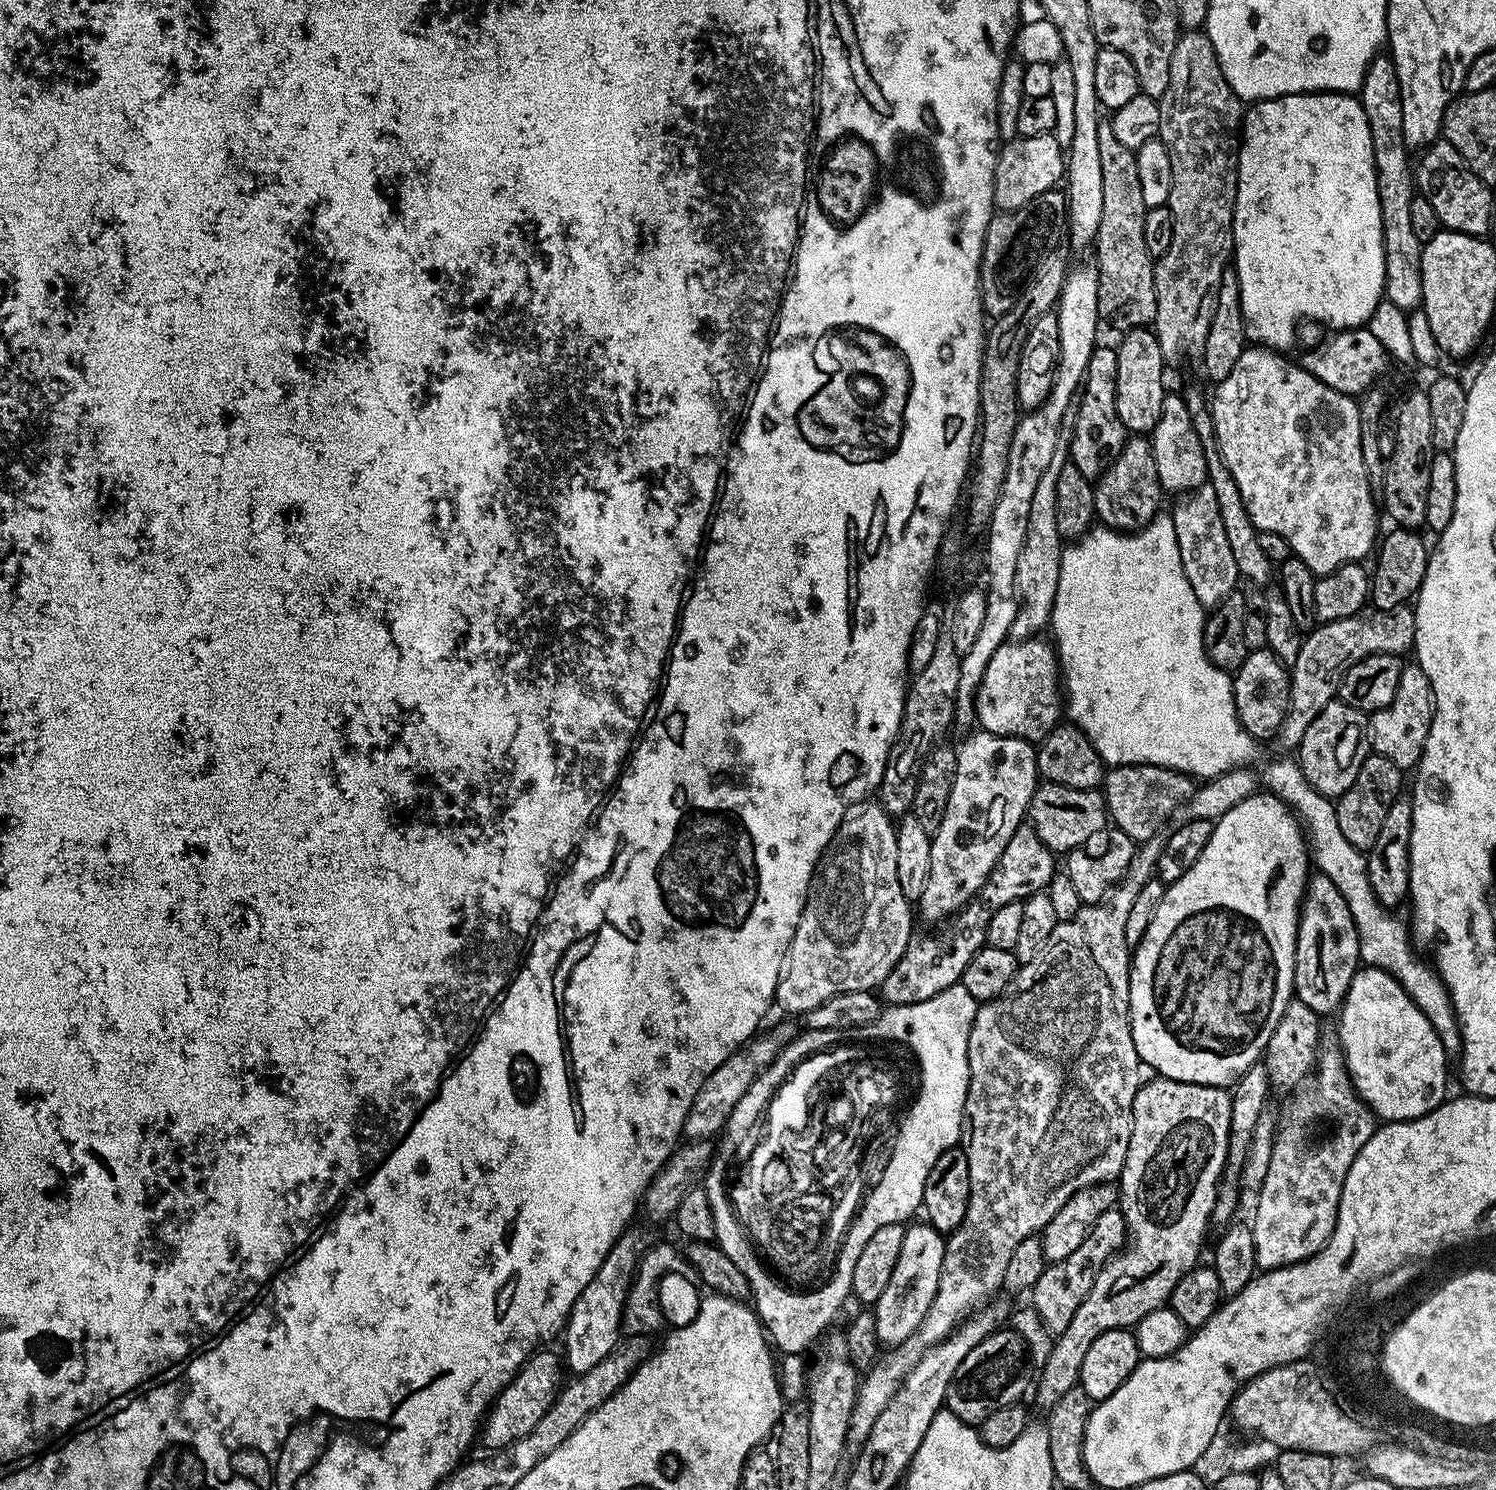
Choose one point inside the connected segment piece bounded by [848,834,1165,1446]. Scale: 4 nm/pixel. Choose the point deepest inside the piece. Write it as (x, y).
(1054, 1071)

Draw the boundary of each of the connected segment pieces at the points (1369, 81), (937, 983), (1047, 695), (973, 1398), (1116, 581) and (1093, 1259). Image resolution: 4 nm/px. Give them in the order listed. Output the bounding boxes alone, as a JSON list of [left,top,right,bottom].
[[1358,54,1422,313],[878,894,994,1006],[975,639,1062,742],[947,1330,1030,1426],[1050,515,1257,778],[1030,1210,1126,1338]]

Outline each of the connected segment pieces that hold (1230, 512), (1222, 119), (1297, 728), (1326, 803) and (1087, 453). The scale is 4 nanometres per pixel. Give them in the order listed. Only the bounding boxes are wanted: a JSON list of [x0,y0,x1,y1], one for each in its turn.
[[1186,388,1274,586],[1152,30,1246,365],[1274,606,1416,749],[1264,759,1462,1058],[1070,346,1126,481]]

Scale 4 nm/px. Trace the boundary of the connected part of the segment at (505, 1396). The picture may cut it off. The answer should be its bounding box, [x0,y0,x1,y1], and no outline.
[482,1351,566,1449]

